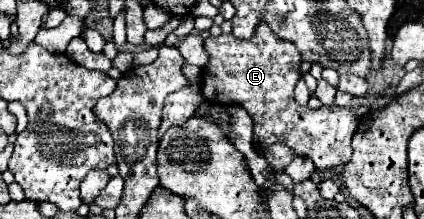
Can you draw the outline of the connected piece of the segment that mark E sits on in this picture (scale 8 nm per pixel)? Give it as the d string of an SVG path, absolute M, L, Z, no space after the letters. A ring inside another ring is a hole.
M260 22L250 40L236 38L234 34L210 36L206 50L210 64L204 68L204 98L218 106L242 106L254 120L254 134L262 134L254 142L260 154L266 152L266 146L280 142L298 156L312 158L318 170L342 166L352 158L350 140L356 132L356 116L336 104L318 110L296 104L292 90L300 80L300 50L292 42L280 40L268 24Z

